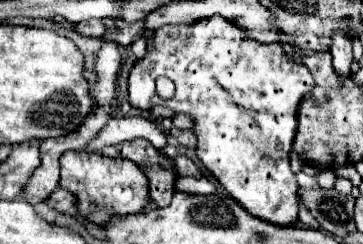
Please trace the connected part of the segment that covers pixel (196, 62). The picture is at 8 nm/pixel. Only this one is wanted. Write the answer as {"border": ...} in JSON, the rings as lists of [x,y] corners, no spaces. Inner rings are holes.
{"border":[[[212,16],[212,18],[202,18],[202,20],[196,20],[192,24],[170,24],[170,26],[164,26],[164,28],[158,28],[154,32],[152,38],[146,40],[146,54],[144,58],[140,58],[134,66],[132,66],[132,72],[128,76],[128,96],[130,96],[130,104],[138,110],[150,110],[152,106],[156,104],[162,104],[162,106],[168,106],[172,108],[176,114],[188,114],[194,118],[194,126],[192,126],[192,132],[196,134],[198,138],[198,144],[196,144],[196,156],[198,160],[202,162],[202,166],[222,184],[222,188],[230,194],[230,196],[236,196],[236,200],[240,200],[240,204],[244,204],[244,208],[248,208],[248,212],[254,212],[256,216],[262,216],[264,220],[272,220],[274,224],[294,224],[298,220],[298,182],[296,182],[296,174],[290,170],[290,150],[294,146],[294,138],[296,138],[296,130],[298,130],[298,110],[300,110],[300,104],[302,100],[314,90],[314,76],[308,72],[306,66],[298,66],[294,64],[286,54],[284,54],[284,48],[280,42],[272,42],[272,44],[260,44],[258,40],[252,40],[246,36],[248,30],[240,28],[236,22],[232,20],[226,20],[222,16]],[[158,76],[166,76],[170,78],[174,84],[176,84],[176,94],[170,102],[164,102],[160,96],[156,96],[156,90],[154,90],[154,80]],[[240,88],[246,88],[246,90],[258,90],[258,92],[246,92],[246,104],[242,106],[240,104]]]}

